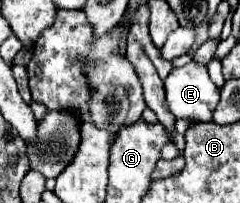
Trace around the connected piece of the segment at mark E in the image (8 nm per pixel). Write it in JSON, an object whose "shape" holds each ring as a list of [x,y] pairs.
{"shape":[[[195,62],[169,72],[165,78],[165,96],[175,118],[191,118],[195,122],[211,122],[219,102],[219,90],[211,82],[207,68]]]}

